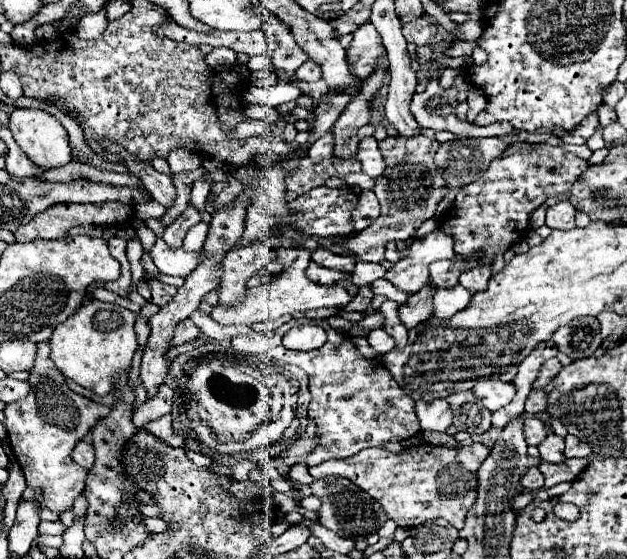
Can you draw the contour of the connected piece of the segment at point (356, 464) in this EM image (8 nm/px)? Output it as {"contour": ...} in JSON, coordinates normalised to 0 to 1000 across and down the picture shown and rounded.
{"contour":[[[754,794],[738,801],[710,801],[710,798],[656,798],[640,812],[614,805],[614,798],[585,801],[560,819],[522,823],[493,837],[499,855],[541,852],[569,866],[576,877],[592,884],[624,930],[640,945],[668,941],[681,930],[710,927],[729,948],[738,945],[742,919],[754,905],[761,887],[761,841],[770,823],[780,816],[774,794]]]}

